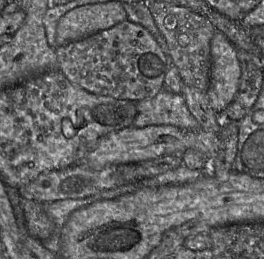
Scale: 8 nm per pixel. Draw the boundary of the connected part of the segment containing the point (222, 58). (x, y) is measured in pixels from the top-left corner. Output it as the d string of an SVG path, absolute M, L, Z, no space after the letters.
M216 32L210 43L210 85L206 91L212 108L222 115L233 100L240 81L241 69L235 46L220 32Z

